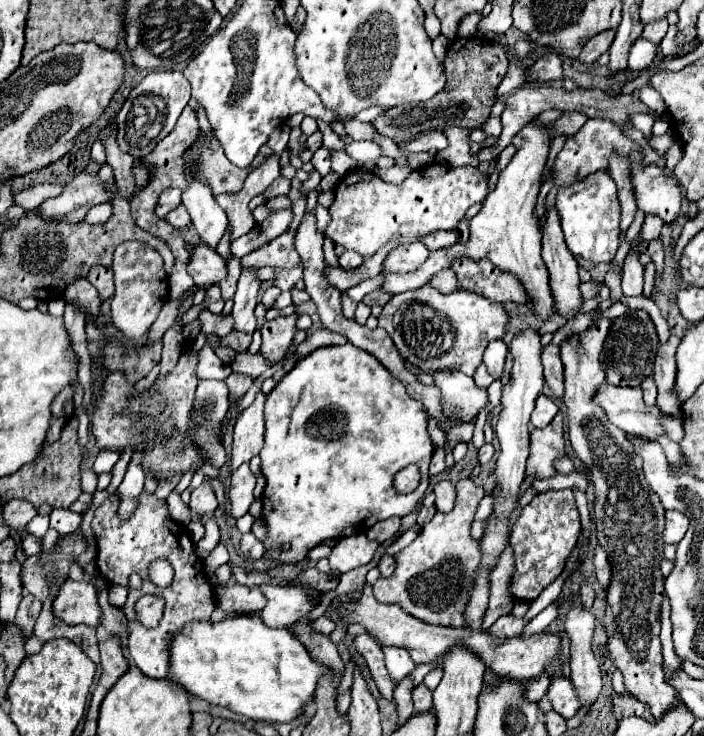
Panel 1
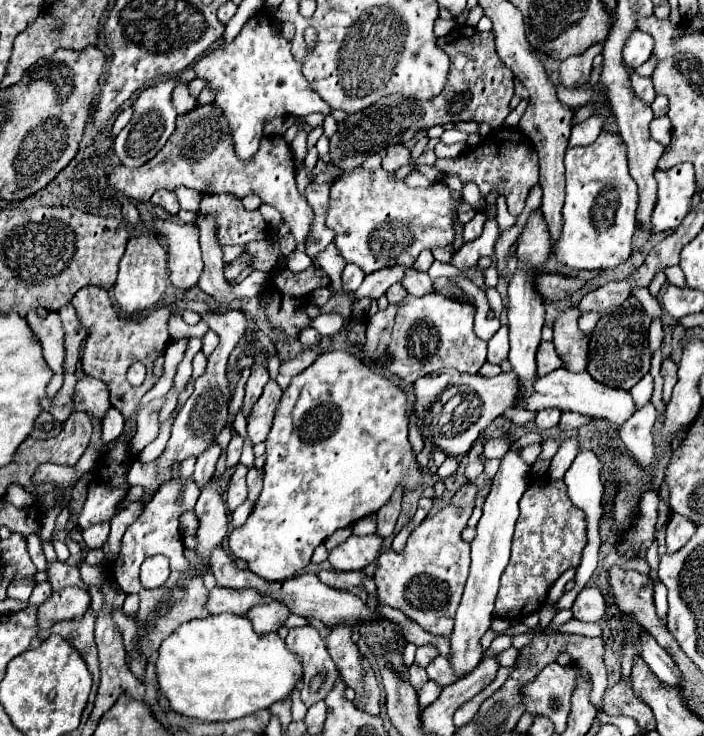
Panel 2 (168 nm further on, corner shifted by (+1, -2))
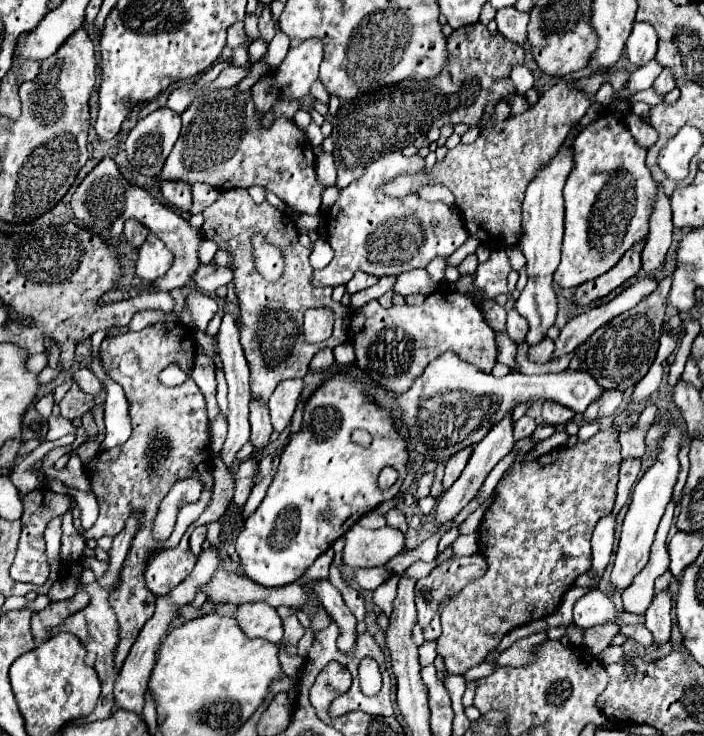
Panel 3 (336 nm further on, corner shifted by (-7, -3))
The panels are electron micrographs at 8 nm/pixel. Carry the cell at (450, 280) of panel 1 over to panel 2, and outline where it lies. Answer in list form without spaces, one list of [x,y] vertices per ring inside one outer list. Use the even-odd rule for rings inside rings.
[[[408,268],[402,280],[402,286],[408,290],[408,294],[412,296],[424,296],[428,292],[432,292],[432,280],[426,272],[418,272],[414,268]]]

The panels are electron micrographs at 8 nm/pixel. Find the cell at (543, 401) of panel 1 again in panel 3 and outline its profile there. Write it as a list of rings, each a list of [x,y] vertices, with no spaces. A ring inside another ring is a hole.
[[[544,403],[542,405],[542,419],[544,419],[544,423],[554,425],[554,427],[566,425],[568,421],[574,419],[574,415],[576,415],[574,411],[568,411],[568,407],[560,407],[556,403]]]

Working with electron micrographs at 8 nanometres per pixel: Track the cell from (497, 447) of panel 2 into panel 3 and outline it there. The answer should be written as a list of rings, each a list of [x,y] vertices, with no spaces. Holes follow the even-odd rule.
[[[522,417],[522,419],[516,421],[516,425],[514,425],[514,441],[520,441],[520,439],[524,439],[524,437],[530,437],[534,429],[536,429],[534,419]]]

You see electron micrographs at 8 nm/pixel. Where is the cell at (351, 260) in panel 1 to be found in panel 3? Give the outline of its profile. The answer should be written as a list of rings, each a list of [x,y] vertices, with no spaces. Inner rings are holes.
[[[360,271],[360,273],[356,273],[356,275],[346,283],[346,291],[352,295],[352,293],[358,293],[358,291],[362,291],[362,289],[372,287],[376,281],[378,281],[376,275],[366,275],[364,271]]]

